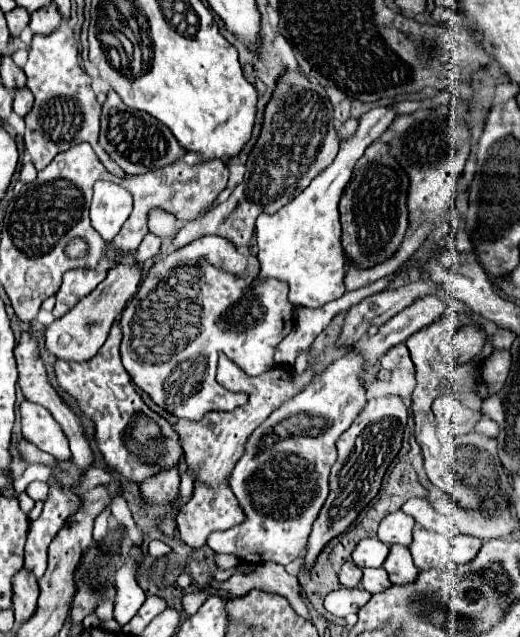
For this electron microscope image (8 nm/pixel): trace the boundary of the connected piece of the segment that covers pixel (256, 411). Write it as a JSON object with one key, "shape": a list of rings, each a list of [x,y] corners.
{"shape":[[[223,354],[219,356],[216,379],[219,384],[230,391],[243,391],[249,393],[249,403],[245,407],[239,407],[229,413],[209,413],[199,421],[199,483],[195,483],[193,497],[189,503],[183,505],[183,511],[177,515],[179,535],[181,541],[187,543],[193,549],[199,549],[207,543],[207,537],[211,531],[225,531],[229,527],[235,527],[243,523],[243,509],[239,509],[239,503],[235,495],[231,493],[227,485],[229,471],[235,465],[235,459],[239,459],[245,451],[247,437],[287,399],[297,395],[303,385],[313,379],[315,371],[308,366],[307,371],[297,377],[293,369],[287,367],[273,367],[271,371],[259,375],[259,377],[247,377],[245,373]]]}

